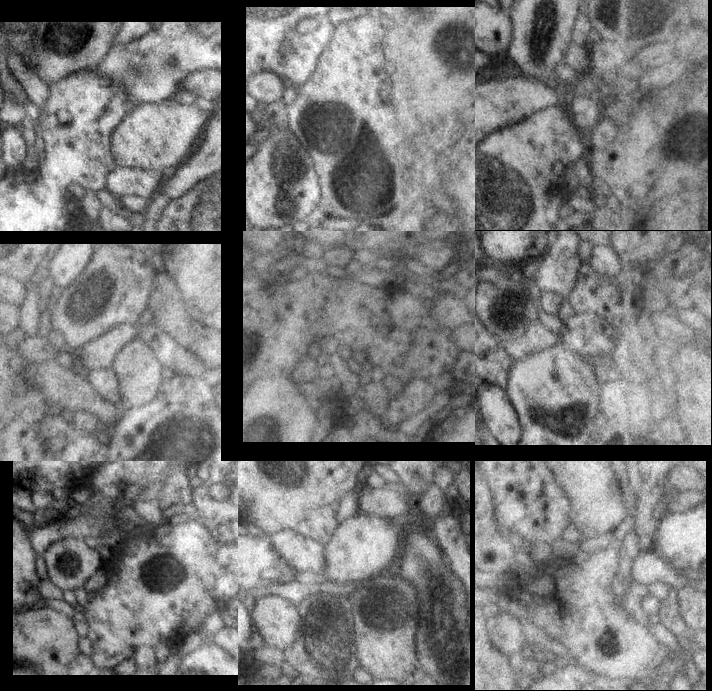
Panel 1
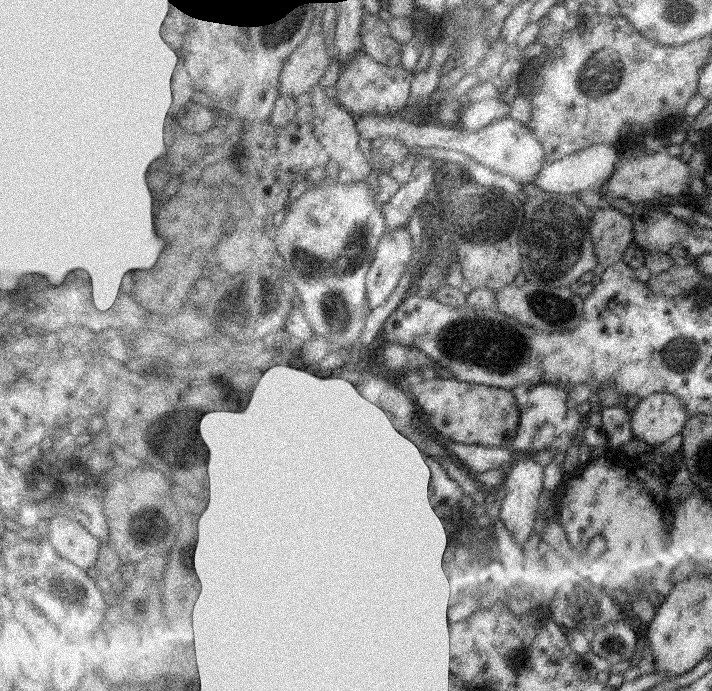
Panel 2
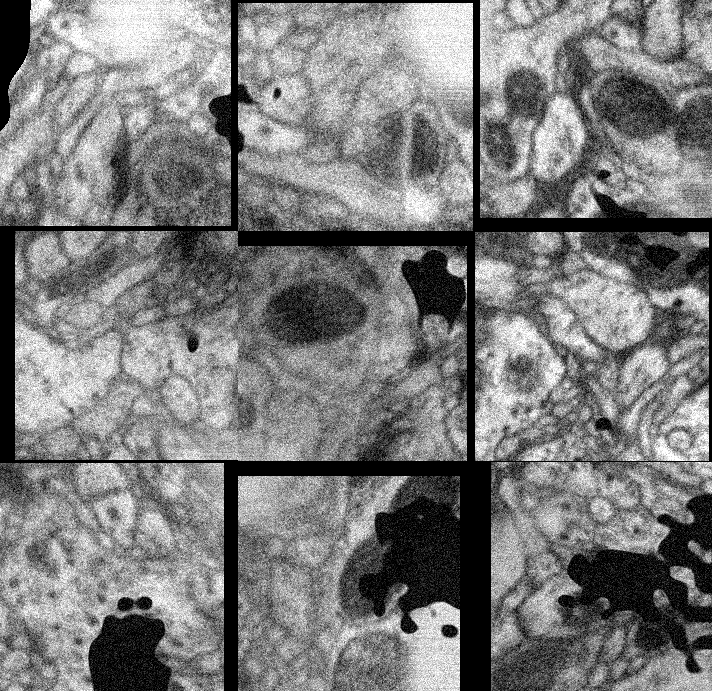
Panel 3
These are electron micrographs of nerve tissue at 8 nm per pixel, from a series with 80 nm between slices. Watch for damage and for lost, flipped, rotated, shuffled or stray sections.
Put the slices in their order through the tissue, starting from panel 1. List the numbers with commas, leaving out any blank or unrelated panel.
1, 2, 3

